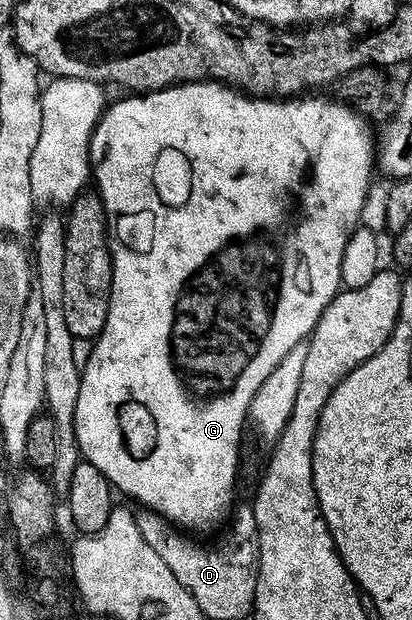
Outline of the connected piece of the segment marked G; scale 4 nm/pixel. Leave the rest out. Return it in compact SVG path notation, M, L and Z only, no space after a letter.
M215 80L205 82L184 82L176 86L165 86L163 90L151 90L149 92L138 92L134 98L122 98L119 102L111 101L106 109L102 111L94 134L90 138L90 160L96 164L92 170L93 181L98 181L96 192L102 200L102 207L106 210L106 221L112 231L112 257L114 259L114 275L110 285L110 307L108 308L108 320L104 328L93 339L90 350L90 359L85 359L81 367L82 383L80 384L80 400L76 400L76 412L74 413L74 435L78 440L78 448L81 457L87 462L96 464L100 472L109 480L111 487L123 490L130 498L135 498L139 507L147 510L155 510L158 514L164 515L169 522L186 532L198 532L194 530L214 530L222 521L225 523L231 517L234 502L234 481L238 478L238 449L242 446L242 429L247 429L250 405L268 372L292 352L296 344L307 341L314 325L320 320L324 308L337 294L343 285L341 278L341 261L344 258L345 246L350 237L360 226L362 220L362 209L364 208L364 196L368 192L370 183L376 174L376 134L370 126L353 110L353 105L342 100L330 98L306 98L310 96L290 96L285 100L279 100L274 96L251 96L241 89L230 84L223 84Z

